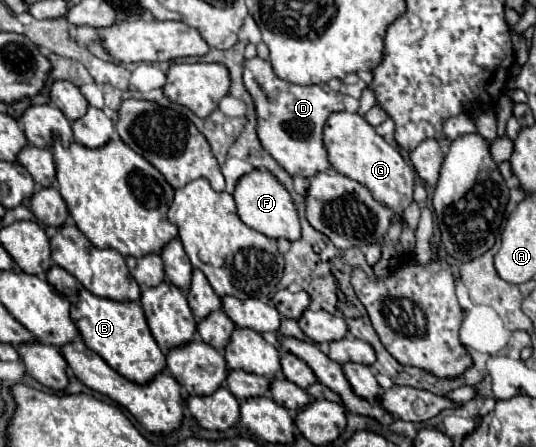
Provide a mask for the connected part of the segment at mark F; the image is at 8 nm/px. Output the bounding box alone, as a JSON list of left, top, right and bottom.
[234,169,300,241]

